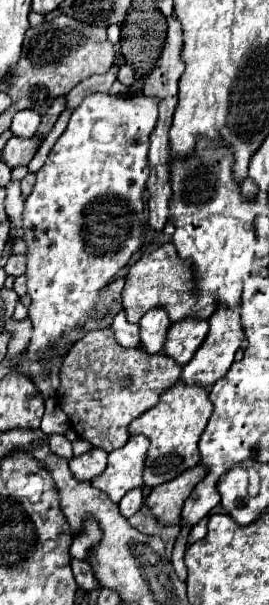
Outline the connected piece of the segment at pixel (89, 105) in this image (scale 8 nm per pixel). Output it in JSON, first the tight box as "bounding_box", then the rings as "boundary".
{"bounding_box":[23,93,157,357],"boundary":[[[95,93],[83,99],[83,103],[75,109],[75,113],[71,115],[71,121],[65,129],[65,133],[57,139],[51,155],[47,157],[45,165],[37,171],[37,183],[33,187],[31,197],[25,199],[25,211],[23,211],[23,231],[25,231],[25,243],[27,243],[27,293],[31,297],[31,307],[29,307],[29,317],[33,321],[33,337],[31,343],[27,347],[29,355],[37,355],[41,357],[47,349],[57,347],[63,349],[67,341],[75,339],[79,333],[79,325],[83,325],[89,319],[89,313],[97,307],[97,293],[117,275],[119,269],[123,269],[129,261],[129,257],[139,249],[141,241],[143,241],[143,227],[145,227],[145,205],[143,205],[143,191],[145,191],[145,183],[149,177],[149,163],[147,163],[147,151],[149,151],[149,135],[155,129],[157,123],[157,99],[153,97],[121,97],[115,99],[107,93]]]}

